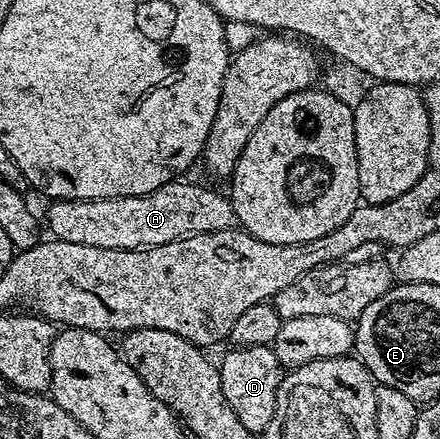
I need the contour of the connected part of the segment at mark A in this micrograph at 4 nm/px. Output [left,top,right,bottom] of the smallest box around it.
[45,179,239,250]

